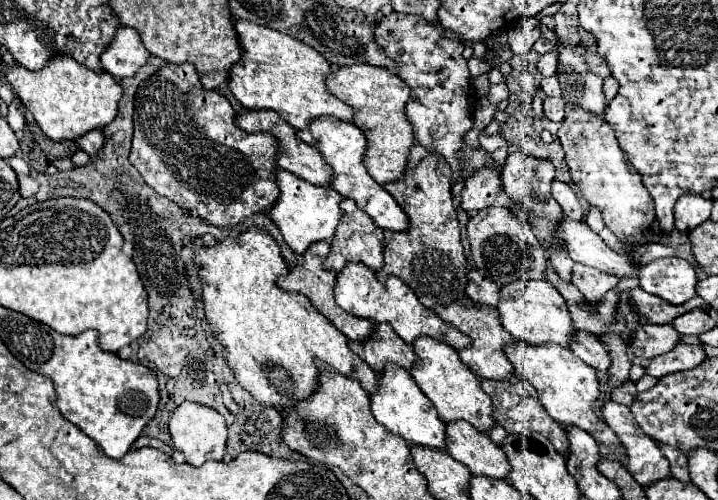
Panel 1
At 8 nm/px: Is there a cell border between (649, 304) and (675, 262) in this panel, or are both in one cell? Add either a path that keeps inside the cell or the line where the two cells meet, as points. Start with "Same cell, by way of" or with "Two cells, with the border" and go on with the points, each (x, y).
Two cells, with the border (640, 286), (648, 294), (657, 295), (658, 298), (665, 299), (666, 302), (673, 305), (683, 305), (690, 299), (697, 298), (698, 296)

